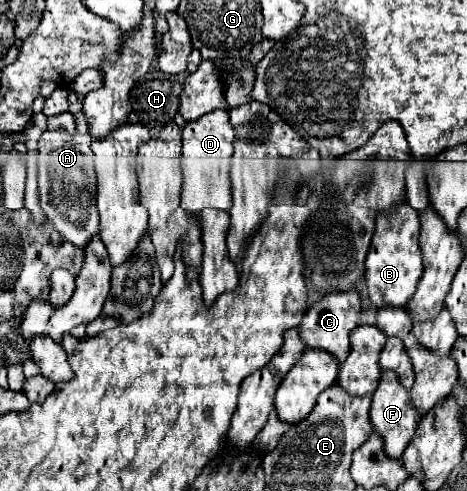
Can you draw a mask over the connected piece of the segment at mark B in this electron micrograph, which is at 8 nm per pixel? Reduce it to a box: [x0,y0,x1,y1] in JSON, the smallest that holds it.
[365,203,423,307]

